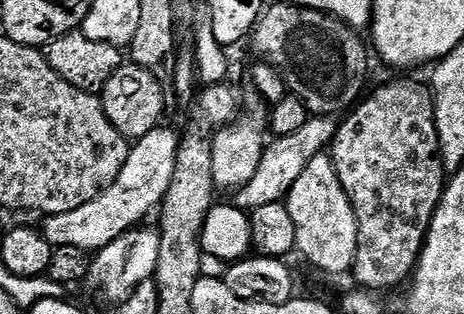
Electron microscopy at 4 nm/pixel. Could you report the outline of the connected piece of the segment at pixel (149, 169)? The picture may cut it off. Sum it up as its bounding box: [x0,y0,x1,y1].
[43,128,179,251]

